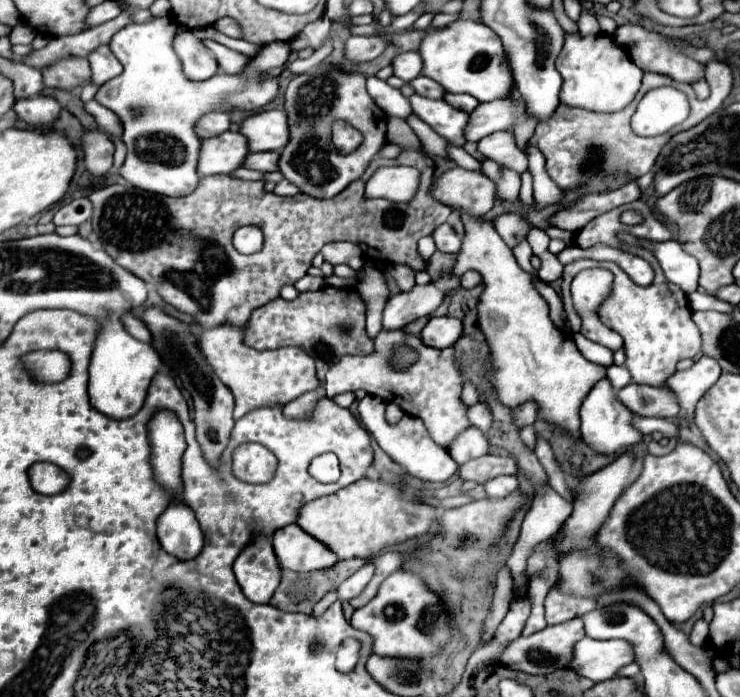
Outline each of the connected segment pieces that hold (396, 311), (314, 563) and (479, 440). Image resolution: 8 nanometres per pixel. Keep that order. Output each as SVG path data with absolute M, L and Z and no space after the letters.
M446 272L430 284L416 284L412 292L398 292L390 296L384 308L382 326L388 330L402 328L420 316L430 316L456 288L460 288L460 276Z
M288 524L274 532L272 546L282 568L310 572L312 568L334 566L338 556L322 542L308 536L300 526Z
M468 428L464 434L460 434L456 438L456 442L450 446L450 456L458 462L458 464L464 464L472 458L478 458L478 456L484 456L484 454L490 454L492 448L486 440L486 436L476 428Z

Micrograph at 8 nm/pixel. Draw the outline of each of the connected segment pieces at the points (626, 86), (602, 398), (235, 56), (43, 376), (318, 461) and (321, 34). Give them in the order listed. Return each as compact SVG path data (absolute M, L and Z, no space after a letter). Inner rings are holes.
M566 34L564 48L558 56L558 72L562 76L560 102L568 106L586 108L592 112L618 112L626 108L636 92L640 90L644 72L628 58L626 48L604 34L582 38L576 34Z
M602 378L592 386L592 390L582 402L580 418L582 418L580 426L582 438L600 454L618 454L642 440L642 434L636 428L632 428L632 412L628 412L628 408L618 400L616 390L608 382L608 378Z
M202 40L202 44L204 44L212 54L214 54L214 58L216 58L216 62L218 62L220 72L238 74L238 72L244 68L244 64L248 62L248 56L238 54L238 52L234 52L234 50L230 50L230 48L226 48L226 46L222 46L222 44L218 44L218 42Z
M53 350L32 352L24 358L24 366L34 374L34 378L44 382L60 382L68 376L70 359L63 352Z
M324 453L312 460L310 474L320 482L336 482L340 476L338 458L334 453Z
M320 18L312 24L308 24L300 34L296 34L290 42L290 50L292 52L300 52L304 48L310 48L310 50L316 50L322 46L322 42L330 36L330 26L332 22L328 18Z

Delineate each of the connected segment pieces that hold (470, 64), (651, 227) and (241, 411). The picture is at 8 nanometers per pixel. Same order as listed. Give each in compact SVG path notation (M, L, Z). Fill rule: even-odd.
M458 18L446 28L430 30L420 44L420 56L424 58L422 74L440 82L448 92L470 94L480 102L492 102L506 98L514 88L514 76L504 58L500 38L482 22Z
M632 202L632 204L624 204L624 206L618 206L610 212L606 212L604 216L598 216L598 218L592 218L592 222L588 222L578 234L576 234L576 240L574 244L580 246L580 248L590 248L592 244L596 242L604 242L604 244L612 244L616 248L622 248L626 252L632 252L640 258L646 258L646 262L652 264L654 272L656 272L656 278L654 282L648 286L648 288L642 288L638 284L634 284L628 274L618 268L616 264L612 262L594 262L594 260L576 260L568 266L564 266L564 278L562 278L562 294L564 294L564 308L566 308L566 314L568 314L568 320L570 320L570 326L572 326L572 332L578 332L580 330L580 316L578 312L574 310L572 306L572 294L570 294L570 282L574 280L574 276L586 268L604 268L604 270L610 270L614 274L614 282L612 282L612 290L608 294L608 298L600 304L598 308L598 316L600 320L612 328L614 332L618 332L622 338L624 338L624 348L626 348L626 368L630 370L632 374L632 382L638 382L638 384L650 384L650 386L664 386L666 384L666 378L670 374L676 372L676 364L682 360L682 358L696 358L698 354L702 354L700 346L702 346L702 338L700 338L700 330L696 328L696 324L692 322L690 314L690 304L688 304L688 298L686 294L678 288L678 286L670 286L670 282L664 278L664 272L656 260L656 256L648 250L648 248L642 248L642 246L630 246L622 240L616 238L616 234L620 232L628 232L628 234L634 234L636 238L642 238L642 240L656 240L656 242L666 242L666 240L674 240L676 234L672 232L672 228L668 228L666 222L662 222L662 218L654 212L652 206L648 206L646 202ZM628 208L634 208L634 210L640 210L644 214L644 222L638 224L638 226L626 226L620 222L620 214Z
M216 326L212 330L202 330L198 346L206 356L206 362L216 370L234 396L233 417L237 421L250 410L262 406L284 406L290 400L302 396L304 392L318 388L316 368L312 358L300 348L278 348L278 350L254 350L244 344L246 326Z

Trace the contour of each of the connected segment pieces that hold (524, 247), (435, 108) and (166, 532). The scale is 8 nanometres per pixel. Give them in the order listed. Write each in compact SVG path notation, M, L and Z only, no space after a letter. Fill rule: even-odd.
M524 240L524 242L520 242L516 248L514 248L514 256L516 256L516 260L518 260L518 264L520 266L524 266L524 270L532 270L532 274L536 274L536 270L532 268L532 264L530 264L530 256L532 256L532 248L530 248L530 244Z
M420 94L410 96L412 100L412 112L418 114L424 122L428 122L440 136L444 136L448 142L456 146L464 146L464 128L468 124L468 114L462 110L452 108L444 100L430 100Z
M172 504L158 518L158 540L168 554L180 560L196 558L204 546L200 524L192 510L184 504Z

